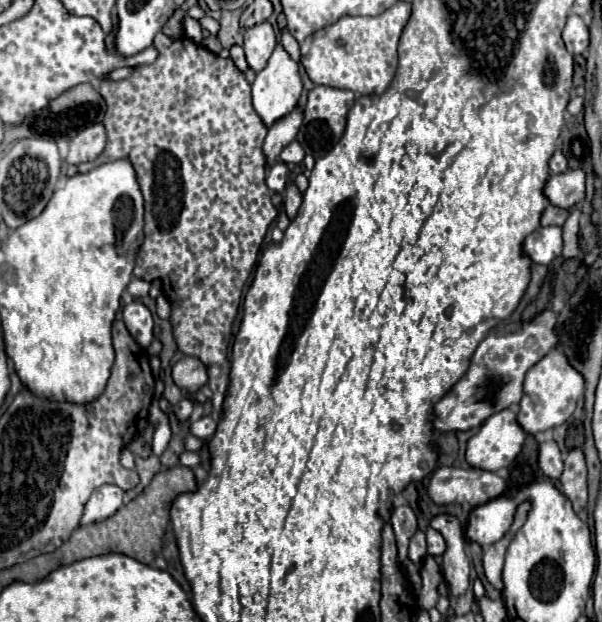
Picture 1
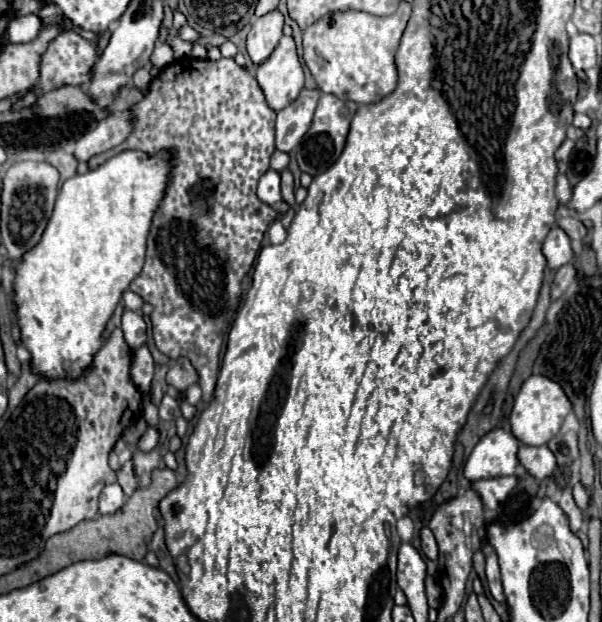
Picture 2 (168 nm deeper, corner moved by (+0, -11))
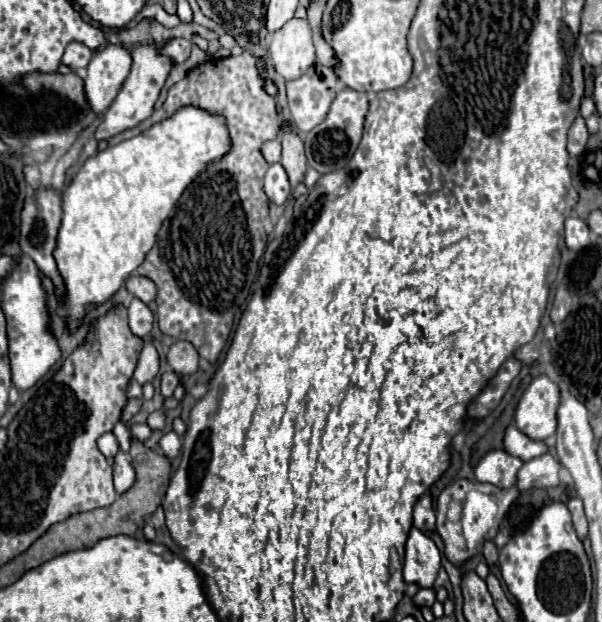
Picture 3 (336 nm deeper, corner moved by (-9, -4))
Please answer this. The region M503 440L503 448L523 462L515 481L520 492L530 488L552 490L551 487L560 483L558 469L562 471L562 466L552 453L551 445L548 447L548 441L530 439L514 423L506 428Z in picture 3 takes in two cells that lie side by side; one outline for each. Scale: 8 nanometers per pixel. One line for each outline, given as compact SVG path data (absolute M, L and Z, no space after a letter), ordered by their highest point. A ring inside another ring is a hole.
M514 423L506 428L503 440L503 448L514 457L522 459L522 462L531 461L535 457L541 457L551 451L548 441L530 439L521 433Z
M552 451L545 453L541 457L535 457L531 461L525 461L519 469L515 481L515 486L520 492L525 492L530 488L547 488L558 485L558 469L562 471L562 466L556 455Z

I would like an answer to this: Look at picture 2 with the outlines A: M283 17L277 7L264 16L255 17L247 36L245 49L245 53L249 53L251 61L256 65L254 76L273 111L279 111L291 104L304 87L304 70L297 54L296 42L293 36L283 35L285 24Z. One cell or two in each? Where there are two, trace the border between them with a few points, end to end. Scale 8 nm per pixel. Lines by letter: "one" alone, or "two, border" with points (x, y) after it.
A: two, border (283, 35), (269, 55), (256, 65)

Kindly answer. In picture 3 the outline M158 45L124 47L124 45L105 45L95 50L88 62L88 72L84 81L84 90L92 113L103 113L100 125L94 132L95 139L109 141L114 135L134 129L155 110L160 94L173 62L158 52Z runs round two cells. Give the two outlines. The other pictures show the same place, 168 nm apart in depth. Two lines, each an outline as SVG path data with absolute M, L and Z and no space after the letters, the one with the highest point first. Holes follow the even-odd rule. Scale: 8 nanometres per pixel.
M105 45L88 62L84 90L92 113L110 108L132 70L132 50L124 45Z
M158 45L135 46L132 50L132 70L128 79L124 81L122 89L116 95L110 108L103 112L103 118L94 132L95 139L99 141L109 141L114 135L123 133L126 130L134 129L148 117L152 116L155 110L156 101L160 94L168 74L170 73L173 62L165 55L158 52Z

